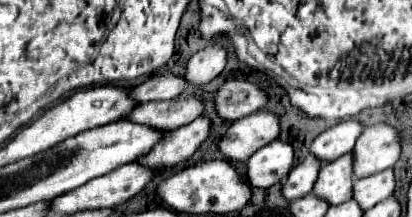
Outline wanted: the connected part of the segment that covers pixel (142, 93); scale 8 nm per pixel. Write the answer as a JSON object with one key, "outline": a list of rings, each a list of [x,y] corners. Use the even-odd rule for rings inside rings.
{"outline":[[[162,74],[162,76],[152,76],[144,84],[130,88],[128,94],[136,104],[146,104],[146,102],[156,102],[156,100],[172,100],[180,96],[186,90],[186,80],[184,76],[174,76],[174,74]]]}

